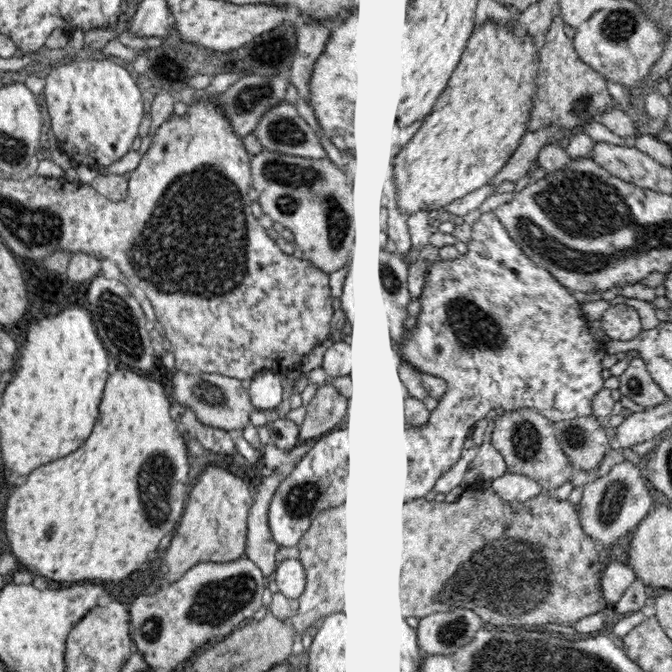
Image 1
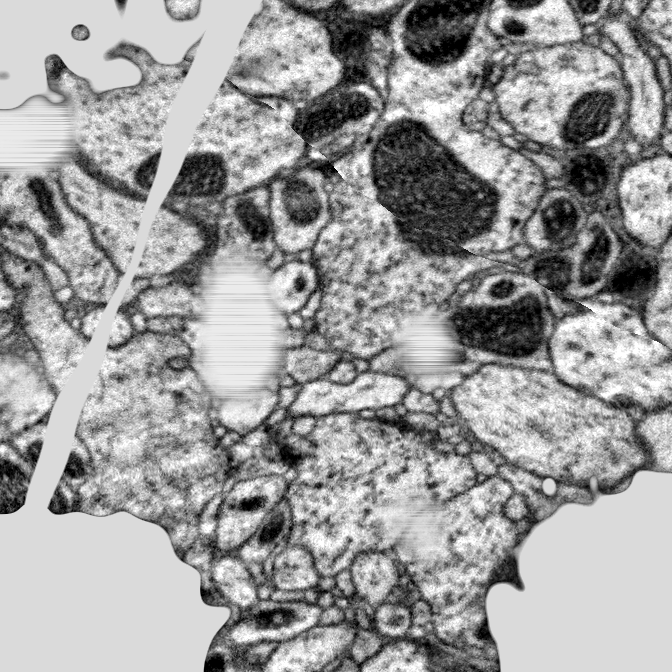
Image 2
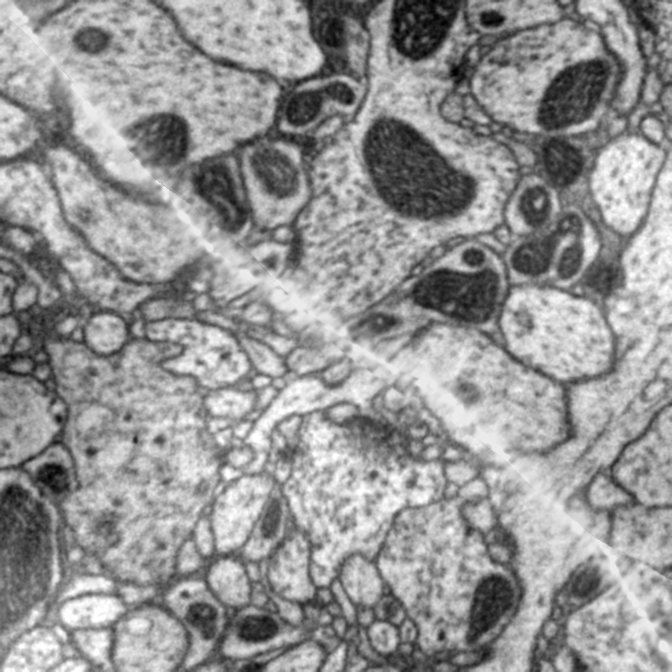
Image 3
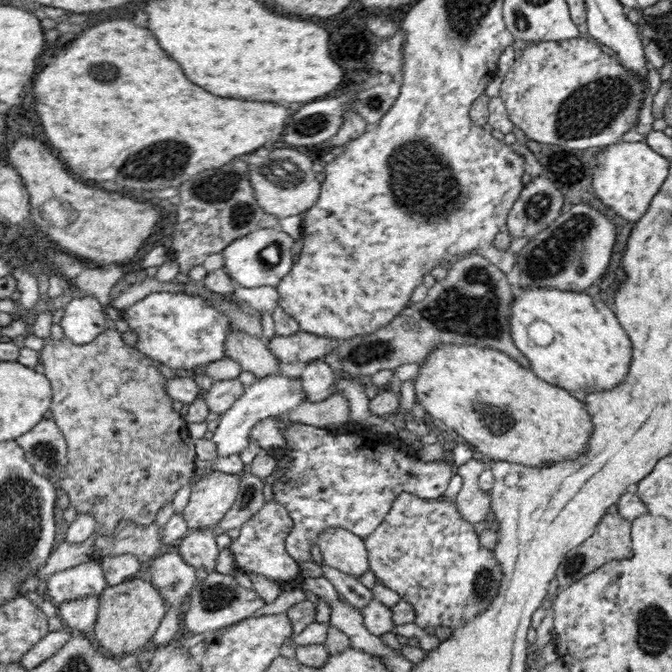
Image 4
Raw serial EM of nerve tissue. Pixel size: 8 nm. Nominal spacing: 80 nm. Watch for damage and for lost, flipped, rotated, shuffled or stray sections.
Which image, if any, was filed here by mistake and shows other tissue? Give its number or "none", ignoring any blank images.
none

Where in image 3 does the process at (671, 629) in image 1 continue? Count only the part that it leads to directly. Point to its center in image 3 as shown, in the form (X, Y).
(70, 670)

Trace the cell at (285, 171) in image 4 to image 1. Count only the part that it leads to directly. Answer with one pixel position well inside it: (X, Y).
(219, 401)

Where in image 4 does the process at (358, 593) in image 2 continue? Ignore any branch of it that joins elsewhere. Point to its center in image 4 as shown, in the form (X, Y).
(341, 550)

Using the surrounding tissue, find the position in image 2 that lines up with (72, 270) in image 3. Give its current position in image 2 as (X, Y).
(72, 265)

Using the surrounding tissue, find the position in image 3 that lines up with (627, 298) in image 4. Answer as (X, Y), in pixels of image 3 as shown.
(612, 298)

